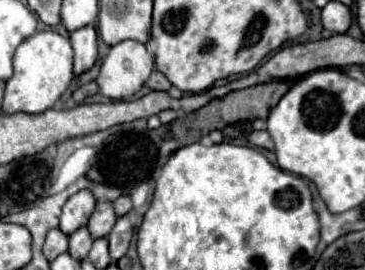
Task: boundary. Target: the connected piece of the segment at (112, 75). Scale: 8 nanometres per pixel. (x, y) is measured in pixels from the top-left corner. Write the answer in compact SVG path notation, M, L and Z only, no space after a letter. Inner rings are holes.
M122 41L110 47L96 79L100 93L110 99L132 97L142 89L154 69L154 57L142 43Z

